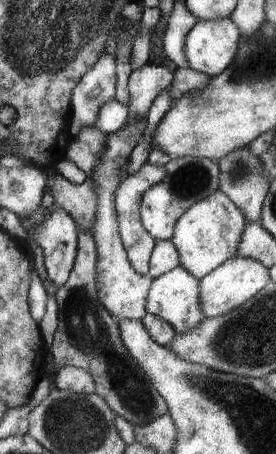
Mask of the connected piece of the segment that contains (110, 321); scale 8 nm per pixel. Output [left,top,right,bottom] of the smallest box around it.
[51,231,169,426]

